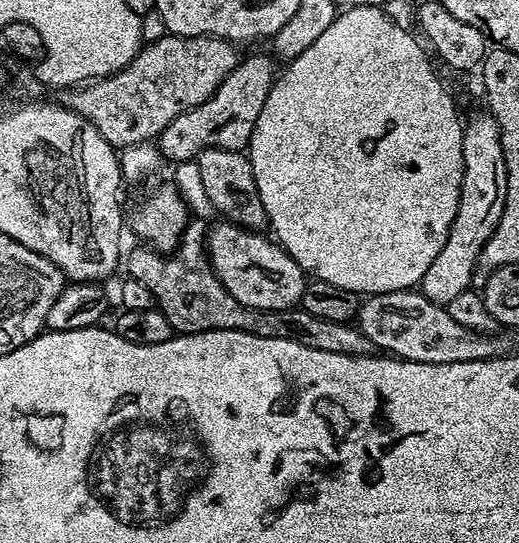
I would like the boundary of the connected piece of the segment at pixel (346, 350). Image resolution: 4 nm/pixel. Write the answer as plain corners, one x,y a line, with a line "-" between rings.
191,219
183,231
181,244
173,254
163,254
151,247
137,246
125,253
125,275
129,279
141,282
152,293
158,311
172,322
175,333
207,332
208,330
240,330
256,334
260,338
288,338
316,350
328,350
328,354
348,354
349,356
372,356
376,349
360,329
350,322
328,322
308,314
301,306
284,310
256,310
236,302
228,290
216,278
210,269
207,249
204,241
208,236
208,224
202,220

